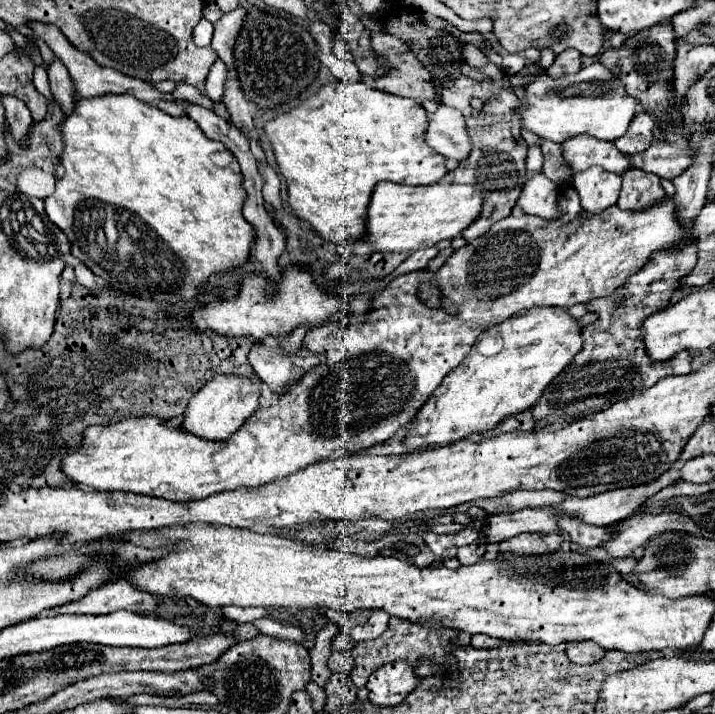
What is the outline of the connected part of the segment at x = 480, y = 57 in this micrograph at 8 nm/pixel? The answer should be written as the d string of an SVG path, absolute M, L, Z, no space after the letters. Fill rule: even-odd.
M461 41L461 55L463 55L463 59L465 59L469 65L473 65L473 67L485 65L485 63L489 61L483 51L479 51L475 45L465 43L465 41Z

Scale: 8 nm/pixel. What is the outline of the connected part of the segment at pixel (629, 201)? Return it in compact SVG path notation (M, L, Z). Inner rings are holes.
M629 169L623 175L623 189L617 201L619 209L643 211L665 201L667 195L659 183L659 177L641 169Z

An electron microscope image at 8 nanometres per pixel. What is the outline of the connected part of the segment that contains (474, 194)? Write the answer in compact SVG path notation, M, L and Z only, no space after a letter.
M450 173L427 187L411 187L383 181L373 191L367 217L367 237L363 241L383 253L411 253L417 249L433 247L441 239L457 237L475 219L479 219L481 209L481 191L473 185L453 183Z

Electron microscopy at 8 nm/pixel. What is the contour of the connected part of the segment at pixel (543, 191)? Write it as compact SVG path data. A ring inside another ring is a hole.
M535 173L525 183L525 189L521 191L517 205L529 215L537 215L545 221L555 221L561 217L561 209L557 207L559 203L557 189L559 187L553 181L549 181L543 173Z

